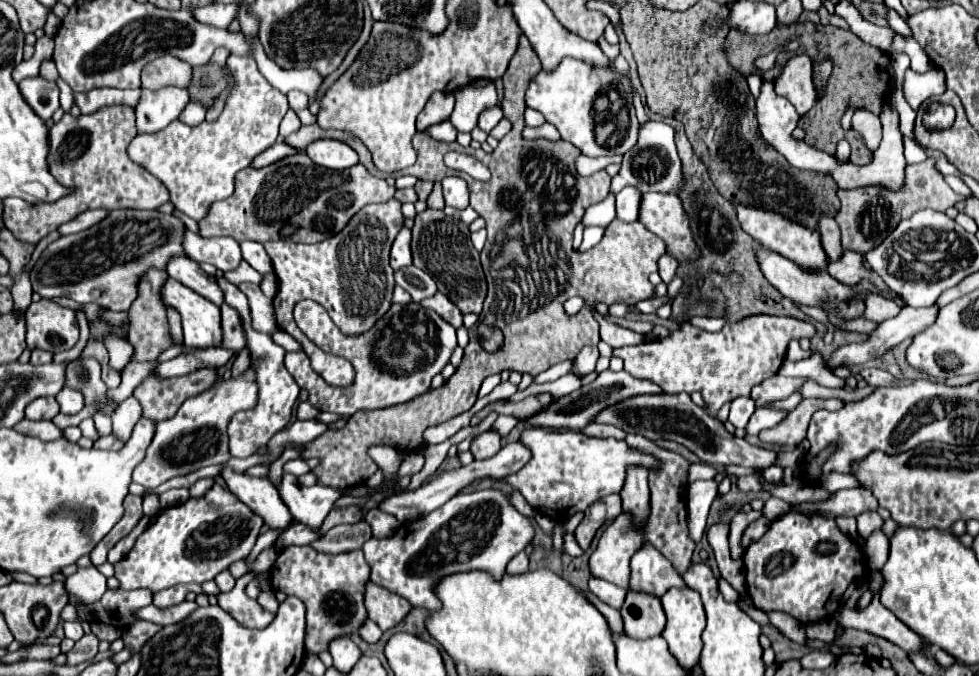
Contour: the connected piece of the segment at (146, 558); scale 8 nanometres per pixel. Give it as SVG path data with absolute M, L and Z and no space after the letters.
M218 485L200 499L188 499L182 505L162 509L144 533L138 535L130 553L114 563L114 577L122 589L146 587L150 591L178 583L204 583L228 569L232 561L244 559L254 547L262 525L264 521L256 513Z

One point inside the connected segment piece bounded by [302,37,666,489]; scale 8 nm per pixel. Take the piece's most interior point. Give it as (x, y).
(525, 292)

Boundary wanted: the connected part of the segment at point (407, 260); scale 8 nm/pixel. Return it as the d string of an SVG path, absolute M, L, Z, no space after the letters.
M402 227L400 233L396 235L390 251L390 265L392 269L400 269L412 263L412 253L410 253L410 229Z

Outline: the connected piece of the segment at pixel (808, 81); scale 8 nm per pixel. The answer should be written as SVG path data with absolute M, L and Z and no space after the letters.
M802 53L786 63L782 75L774 83L776 93L780 97L786 97L796 107L800 116L806 114L816 102L812 74L812 60Z

